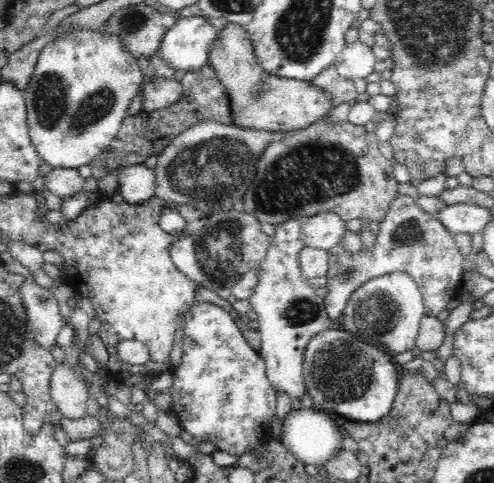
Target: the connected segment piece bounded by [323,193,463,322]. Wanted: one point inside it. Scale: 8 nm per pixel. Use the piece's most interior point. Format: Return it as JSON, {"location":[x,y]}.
{"location":[411,241]}

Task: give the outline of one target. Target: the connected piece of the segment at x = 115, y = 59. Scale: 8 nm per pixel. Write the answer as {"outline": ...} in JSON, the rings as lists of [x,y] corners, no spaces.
{"outline":[[[102,27],[100,29],[72,29],[71,31],[64,29],[60,31],[57,37],[50,44],[47,44],[42,49],[42,52],[39,52],[38,62],[34,67],[27,87],[23,90],[24,100],[27,104],[29,135],[38,151],[38,155],[40,155],[41,162],[46,162],[53,169],[80,168],[84,164],[90,164],[114,140],[122,121],[127,117],[127,109],[130,101],[140,91],[143,78],[140,64],[136,62],[136,59],[132,58],[132,55],[128,54],[128,51],[124,51],[124,43],[120,42],[120,39],[116,38],[116,35],[104,35]]]}

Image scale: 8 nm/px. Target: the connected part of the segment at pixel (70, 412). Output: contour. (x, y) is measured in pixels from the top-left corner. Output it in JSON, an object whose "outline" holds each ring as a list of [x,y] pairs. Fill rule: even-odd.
{"outline":[[[63,361],[54,366],[50,395],[62,417],[78,420],[87,415],[88,388],[81,375],[69,363]]]}

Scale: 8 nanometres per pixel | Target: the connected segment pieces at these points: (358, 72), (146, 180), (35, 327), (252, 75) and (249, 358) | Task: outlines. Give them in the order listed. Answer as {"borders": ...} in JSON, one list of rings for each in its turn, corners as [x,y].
{"borders":[[[[358,39],[353,43],[346,43],[332,64],[342,78],[350,79],[353,82],[356,78],[365,79],[368,74],[374,72],[376,61],[372,47]]],[[[144,162],[128,165],[128,168],[121,169],[118,179],[117,192],[130,204],[141,204],[155,196],[154,169],[148,168]]],[[[25,278],[19,295],[28,314],[27,324],[38,344],[44,349],[56,345],[56,338],[64,320],[58,307],[58,300],[50,289],[42,287],[32,278]]],[[[228,21],[209,49],[208,64],[226,87],[232,123],[244,130],[292,132],[302,130],[324,117],[334,108],[328,92],[302,79],[285,79],[270,75],[256,60],[252,39],[240,24]]],[[[210,303],[194,304],[185,313],[182,357],[179,366],[173,366],[171,410],[176,413],[183,430],[200,441],[211,441],[218,450],[240,458],[245,454],[260,456],[262,450],[260,440],[270,434],[272,420],[276,414],[276,389],[268,380],[265,360],[242,335],[230,314],[219,306]]]]}

